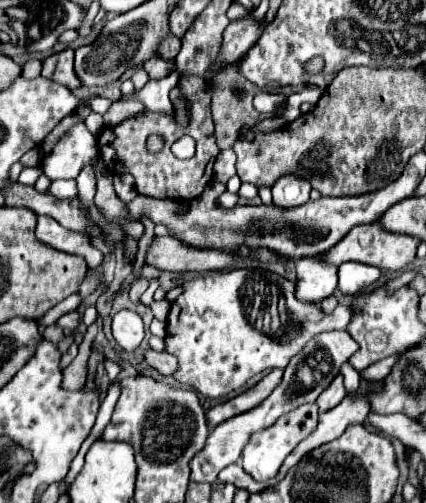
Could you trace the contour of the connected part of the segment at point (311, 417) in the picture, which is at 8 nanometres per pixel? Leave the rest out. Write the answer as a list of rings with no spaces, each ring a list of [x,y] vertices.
[[[302,404],[296,410],[284,414],[282,418],[278,418],[278,422],[272,424],[270,428],[252,434],[250,442],[246,444],[244,454],[242,454],[244,470],[256,482],[264,482],[264,480],[274,478],[280,472],[282,462],[286,460],[286,456],[298,446],[298,442],[302,442],[316,428],[316,422],[318,422],[318,404]]]

